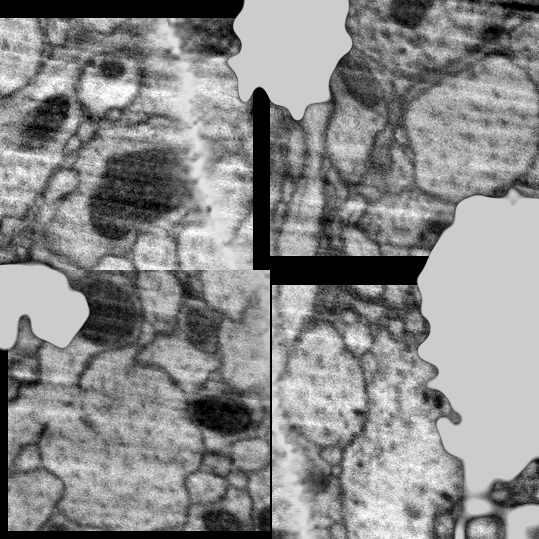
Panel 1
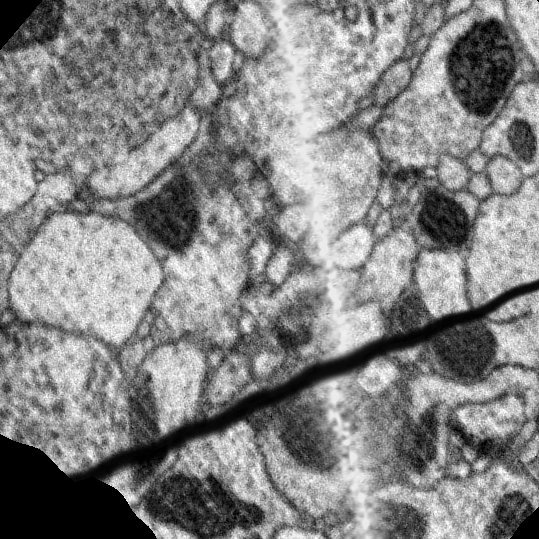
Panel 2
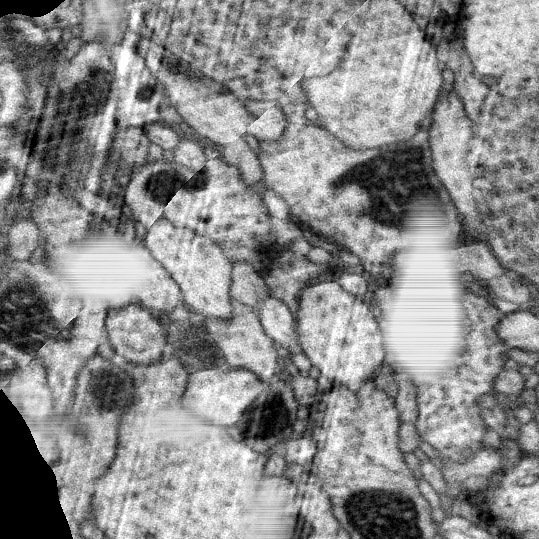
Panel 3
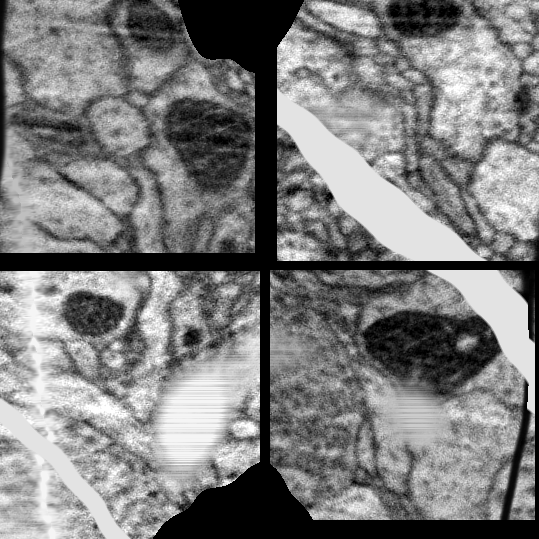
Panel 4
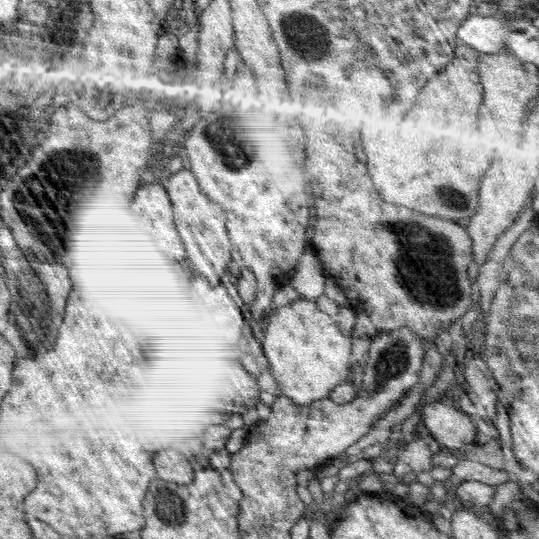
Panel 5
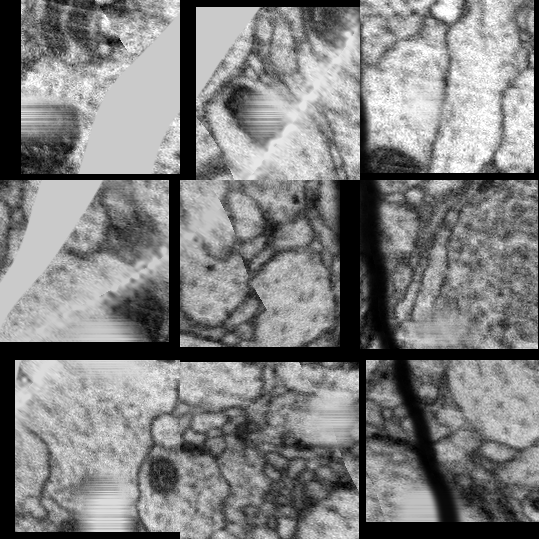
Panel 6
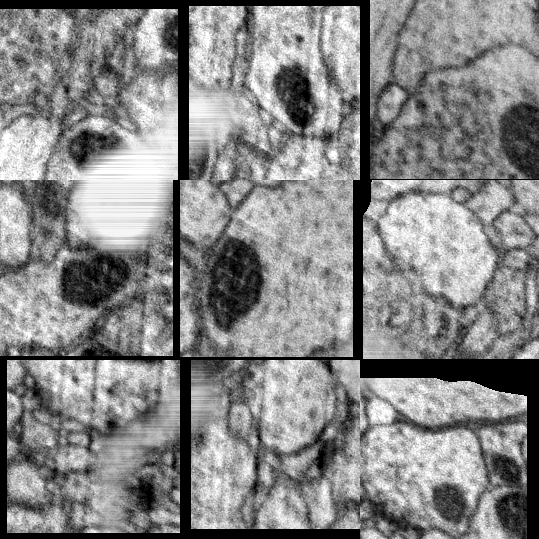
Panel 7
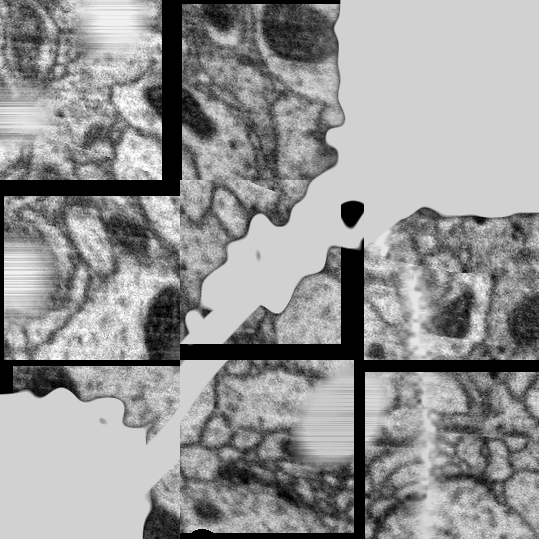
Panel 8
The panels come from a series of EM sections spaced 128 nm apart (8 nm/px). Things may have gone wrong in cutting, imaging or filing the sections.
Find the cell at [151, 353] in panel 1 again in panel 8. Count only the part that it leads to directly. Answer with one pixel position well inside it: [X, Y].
[279, 398]

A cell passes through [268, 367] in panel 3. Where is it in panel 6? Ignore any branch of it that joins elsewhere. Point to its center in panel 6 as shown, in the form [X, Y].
[215, 290]

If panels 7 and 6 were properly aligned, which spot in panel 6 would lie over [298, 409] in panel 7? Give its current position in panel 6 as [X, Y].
[283, 289]

